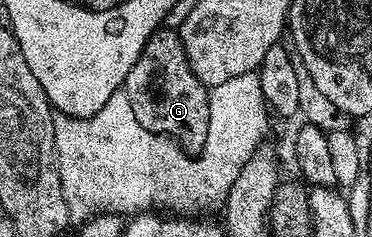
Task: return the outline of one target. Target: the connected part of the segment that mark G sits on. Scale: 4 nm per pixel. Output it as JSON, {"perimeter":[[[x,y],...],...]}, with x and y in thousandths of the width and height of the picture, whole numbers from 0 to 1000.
{"perimeter":[[[433,110],[409,139],[392,194],[382,194],[382,228],[371,228],[371,262],[360,262],[349,312],[333,333],[328,384],[349,414],[360,498],[371,498],[371,515],[392,532],[392,549],[470,591],[492,641],[532,650],[543,633],[554,599],[554,549],[565,532],[562,376],[548,367],[543,342],[522,312],[522,295],[511,295],[511,262],[500,245],[481,131]]]}

